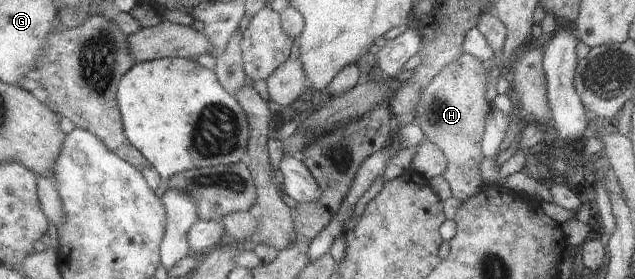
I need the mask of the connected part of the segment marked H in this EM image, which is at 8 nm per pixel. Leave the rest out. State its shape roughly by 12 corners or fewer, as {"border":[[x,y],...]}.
{"border":[[464,53],[423,90],[416,123],[444,150],[460,202],[485,184],[483,60]]}

